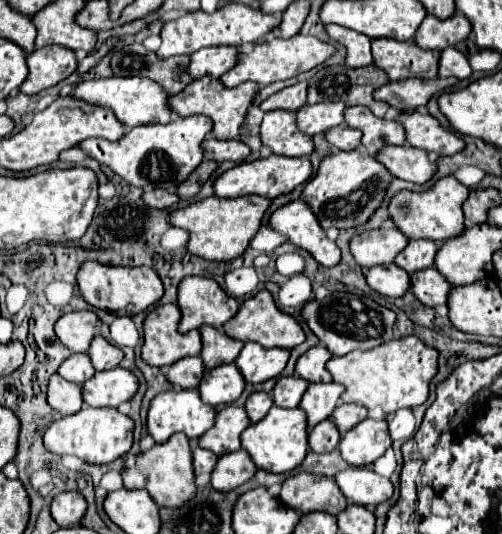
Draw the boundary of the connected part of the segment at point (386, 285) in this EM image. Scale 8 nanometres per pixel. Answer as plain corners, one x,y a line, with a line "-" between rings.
397,264
371,268
365,278
375,292
389,298
401,298
411,288
411,280
409,280
411,276

